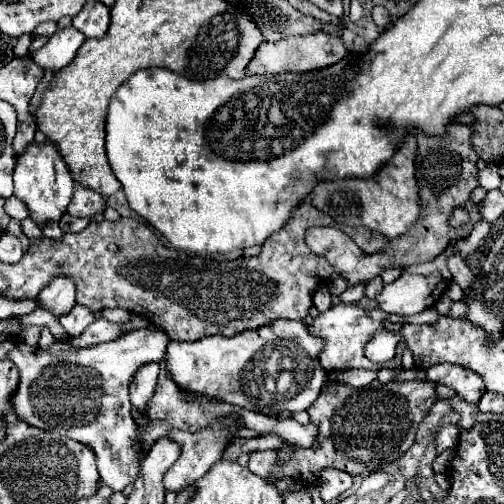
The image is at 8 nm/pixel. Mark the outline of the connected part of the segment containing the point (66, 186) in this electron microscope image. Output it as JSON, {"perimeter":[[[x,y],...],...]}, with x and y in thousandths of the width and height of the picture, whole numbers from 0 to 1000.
{"perimeter":[[[91,282],[83,294],[71,286],[56,290],[56,298],[32,317],[28,337],[28,389],[44,397],[60,421],[60,433],[87,452],[95,440],[115,440],[119,429],[131,421],[131,409],[139,405],[147,381],[147,357],[115,302],[115,294],[99,282]]]}

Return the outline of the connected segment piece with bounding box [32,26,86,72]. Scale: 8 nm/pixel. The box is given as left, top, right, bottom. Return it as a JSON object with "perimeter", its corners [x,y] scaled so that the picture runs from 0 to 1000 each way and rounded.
{"perimeter":[[[123,56],[115,60],[107,71],[99,71],[99,79],[63,107],[63,119],[83,131],[87,139],[107,139],[115,143],[119,135],[127,135],[131,127],[143,123],[143,115],[151,111],[155,95],[163,91],[163,83],[171,79],[171,71],[151,60],[151,56]]]}

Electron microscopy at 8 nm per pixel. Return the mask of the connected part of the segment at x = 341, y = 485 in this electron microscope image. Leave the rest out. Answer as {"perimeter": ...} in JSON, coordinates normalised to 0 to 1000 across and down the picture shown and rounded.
{"perimeter":[[[647,929],[635,944],[635,988],[643,996],[659,996],[679,976],[687,976],[698,960],[702,960],[702,948],[690,937]]]}

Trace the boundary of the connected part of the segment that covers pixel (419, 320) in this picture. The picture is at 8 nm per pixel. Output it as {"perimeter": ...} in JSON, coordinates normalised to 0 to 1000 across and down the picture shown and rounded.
{"perimeter":[[[857,609],[849,611],[829,623],[817,625],[817,627],[806,627],[804,629],[804,641],[813,643],[863,643],[865,635],[869,635],[871,621],[867,615]]]}

